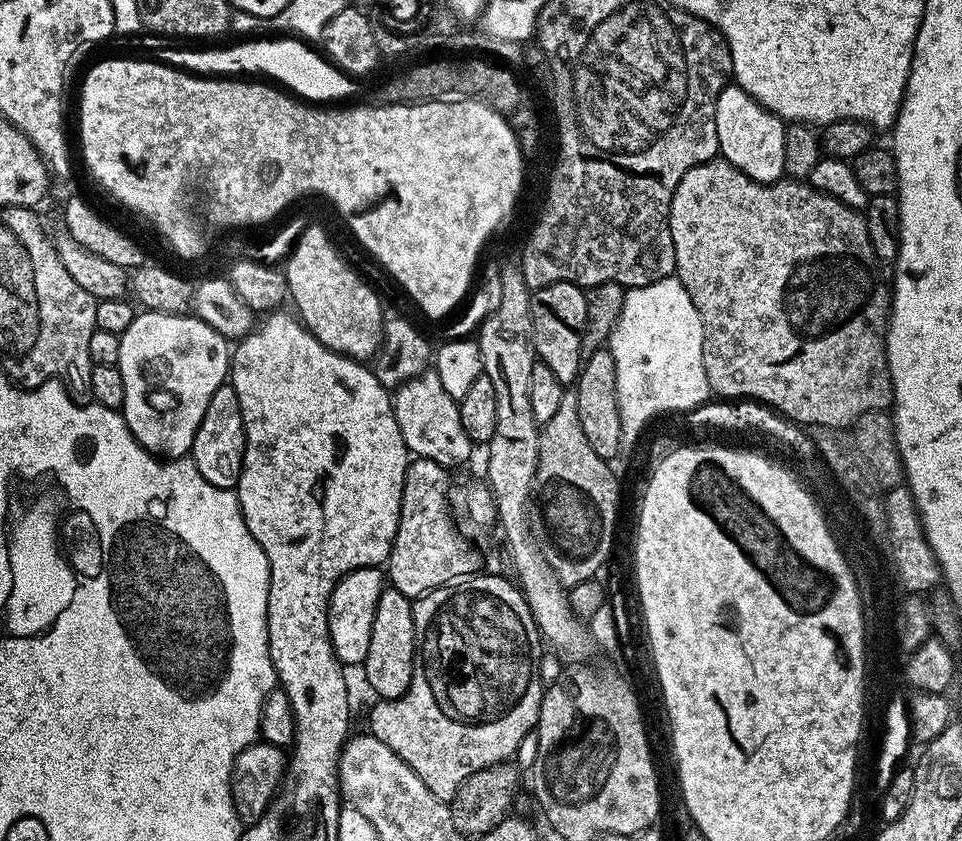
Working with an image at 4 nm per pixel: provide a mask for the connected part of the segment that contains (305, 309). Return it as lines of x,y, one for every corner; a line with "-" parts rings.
314,222
309,223
307,228
295,243
295,247
286,257
286,263
282,271
284,277
288,279
288,292
291,303
296,303
295,315
301,324
311,332
314,338
325,348
341,352
344,356
351,356
354,360
367,361
367,356
372,356
376,352
376,347
382,344
382,329
386,324
384,308
380,305
380,300
376,297
376,292
372,288
367,288
362,281
356,277
356,272
336,253
336,248
332,245
332,240
328,237
328,232
324,228
319,228

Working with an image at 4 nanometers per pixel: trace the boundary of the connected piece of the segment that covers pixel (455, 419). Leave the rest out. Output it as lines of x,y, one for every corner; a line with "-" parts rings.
425,370
411,378
392,396
392,409
398,422
398,430
413,457
430,458
445,466
460,464
474,452
474,441
466,434
460,417
460,405
438,382
435,371

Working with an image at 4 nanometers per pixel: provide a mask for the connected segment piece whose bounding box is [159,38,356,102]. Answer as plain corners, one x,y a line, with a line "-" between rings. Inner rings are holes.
288,39
292,40
248,40
233,48
192,48
189,52
180,48
164,48
159,59
173,68
182,68
193,74
211,74
221,78
229,74
247,74
252,78
267,78
305,102
344,102
347,96
355,94
353,77
341,72
319,51
311,52
308,49
311,47
303,39

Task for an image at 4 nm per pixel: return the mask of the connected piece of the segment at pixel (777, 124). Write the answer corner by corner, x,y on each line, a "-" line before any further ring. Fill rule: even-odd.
735,86
724,88
716,103
716,125
719,155
742,170
742,174
759,184
775,184
784,176
785,121
750,98
750,94

